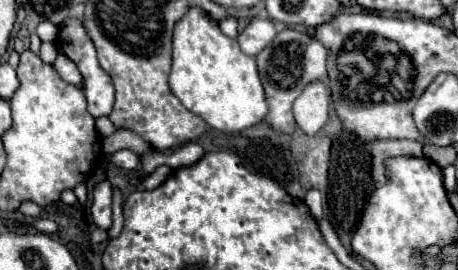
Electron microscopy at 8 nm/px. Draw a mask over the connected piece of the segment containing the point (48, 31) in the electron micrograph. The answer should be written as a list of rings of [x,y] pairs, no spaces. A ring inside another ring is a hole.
[[[41,22],[37,26],[37,36],[41,38],[41,42],[53,42],[57,36],[57,26],[49,24],[49,22]]]

